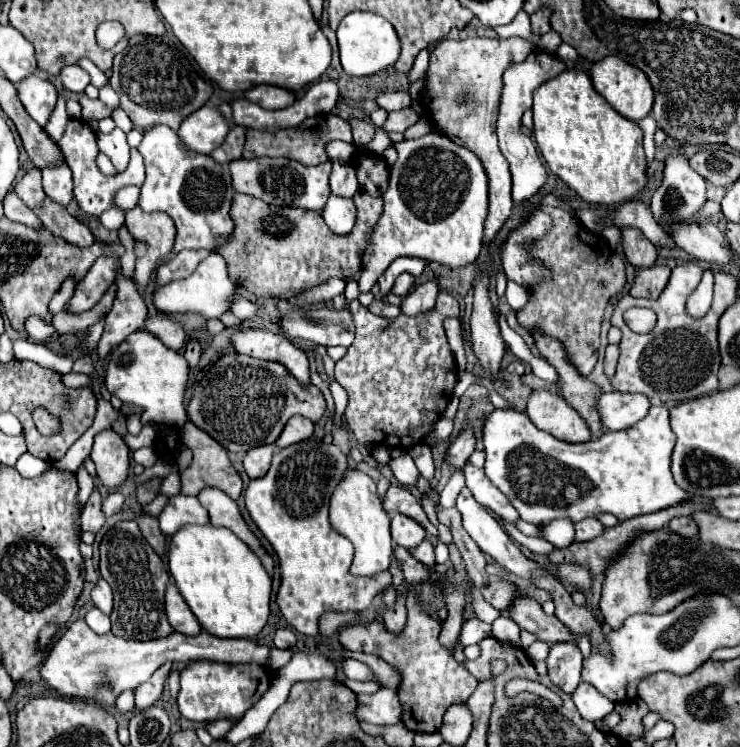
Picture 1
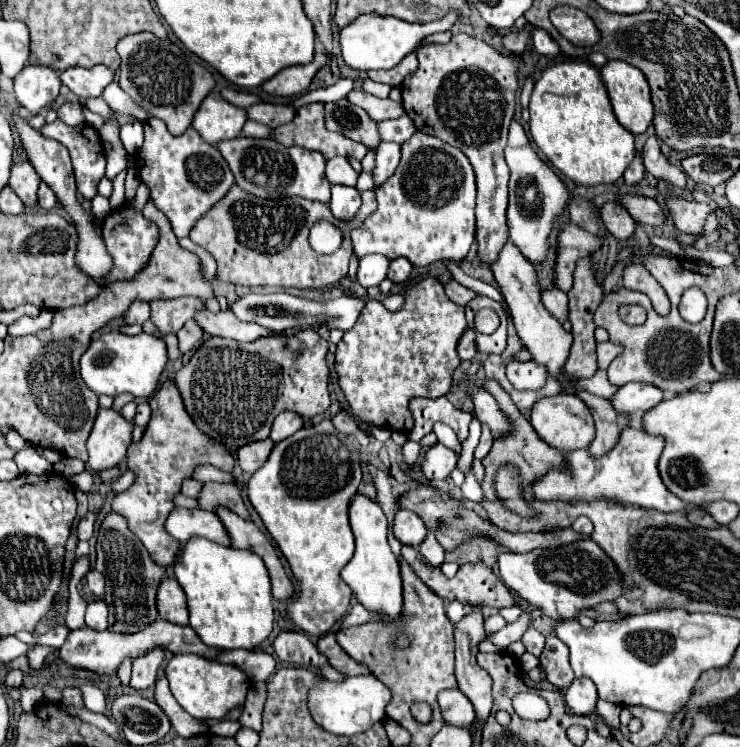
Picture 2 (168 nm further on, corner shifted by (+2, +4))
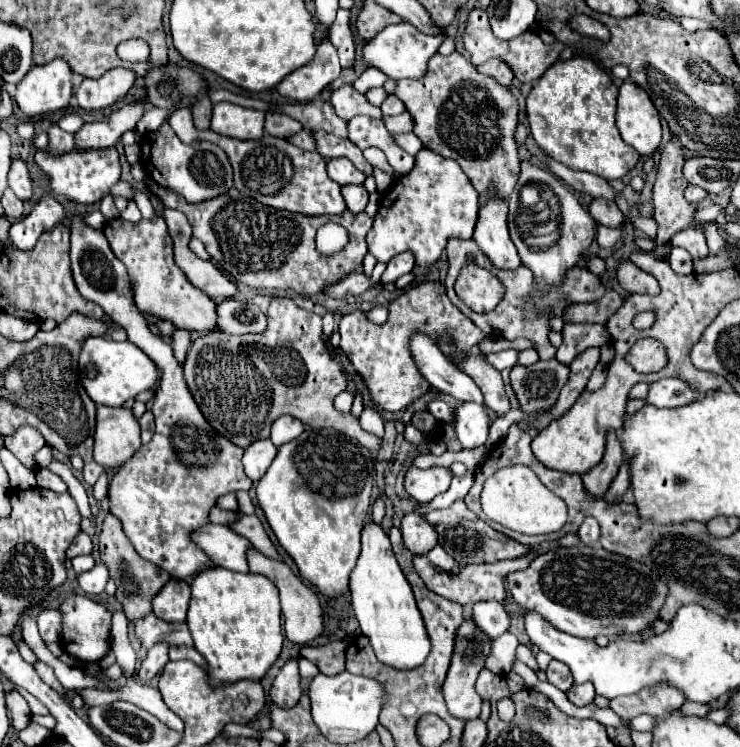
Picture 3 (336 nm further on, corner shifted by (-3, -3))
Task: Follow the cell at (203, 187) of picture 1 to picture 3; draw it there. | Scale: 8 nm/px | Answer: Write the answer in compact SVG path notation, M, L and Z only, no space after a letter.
M168 123L142 137L140 165L160 187L172 189L192 205L220 197L232 189L232 167L226 153L210 141L192 141L188 145L182 143Z

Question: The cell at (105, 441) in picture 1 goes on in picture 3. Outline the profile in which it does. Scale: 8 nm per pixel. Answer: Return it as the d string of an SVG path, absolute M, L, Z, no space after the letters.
M98 407L94 461L106 469L124 465L140 449L140 425L130 409Z

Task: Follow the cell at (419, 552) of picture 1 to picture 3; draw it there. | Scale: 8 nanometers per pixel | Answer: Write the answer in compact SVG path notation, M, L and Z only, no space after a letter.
M436 545L426 557L428 557L436 567L440 567L442 571L452 571L452 567L454 567L454 563L456 563L440 545Z

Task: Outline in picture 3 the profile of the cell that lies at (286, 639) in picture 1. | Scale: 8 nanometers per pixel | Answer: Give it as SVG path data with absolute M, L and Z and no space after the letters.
M290 657L274 679L270 699L278 707L294 707L302 695L302 689L298 687L298 659L300 657Z

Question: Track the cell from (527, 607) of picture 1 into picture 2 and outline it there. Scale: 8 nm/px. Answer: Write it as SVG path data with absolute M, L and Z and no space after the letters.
M403 546L401 548L403 558L409 562L409 566L415 570L415 574L433 590L437 592L437 596L441 596L443 600L459 600L459 602L479 602L483 606L491 606L491 608L505 608L505 606L513 606L513 593L505 586L505 584L497 577L493 576L493 570L489 566L485 566L483 562L475 562L475 564L463 564L459 568L459 572L453 578L447 578L439 568L433 568L431 564L421 560L421 554L417 548L413 546Z

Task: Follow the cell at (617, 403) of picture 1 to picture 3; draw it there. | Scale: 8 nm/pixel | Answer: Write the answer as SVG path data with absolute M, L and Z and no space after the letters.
M660 379L656 383L650 383L650 391L646 397L646 403L652 407L680 407L696 399L696 393L686 387L680 379Z

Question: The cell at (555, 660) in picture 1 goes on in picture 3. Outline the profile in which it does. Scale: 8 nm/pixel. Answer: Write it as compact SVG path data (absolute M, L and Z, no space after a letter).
M552 659L546 669L546 675L548 675L548 683L558 687L560 691L568 691L572 687L572 673L566 667L566 663L562 663L562 661Z

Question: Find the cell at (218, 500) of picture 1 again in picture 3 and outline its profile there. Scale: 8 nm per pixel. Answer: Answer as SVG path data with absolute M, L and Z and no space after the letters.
M250 547L250 551L246 553L246 557L248 557L248 565L250 565L250 571L252 573L260 573L260 575L268 577L278 587L282 615L284 615L284 631L286 631L286 637L290 641L294 641L294 643L306 643L306 641L312 641L314 637L318 637L322 633L322 609L320 609L320 603L318 603L316 593L302 579L298 579L294 575L294 571L284 561L270 559L270 557L262 555L254 547Z

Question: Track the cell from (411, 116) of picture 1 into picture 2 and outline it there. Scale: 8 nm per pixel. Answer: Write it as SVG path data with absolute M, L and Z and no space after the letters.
M341 98L337 102L325 104L325 126L331 132L339 132L369 148L361 166L365 172L371 174L375 168L375 154L371 150L381 142L379 134L377 134L377 122L369 120L369 116L363 108L353 106L347 98Z

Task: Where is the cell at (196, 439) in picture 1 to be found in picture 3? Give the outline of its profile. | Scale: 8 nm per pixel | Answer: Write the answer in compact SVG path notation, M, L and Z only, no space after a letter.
M238 511L238 519L230 525L230 529L234 529L238 535L246 537L260 553L280 559L280 555L276 553L276 547L272 545L270 537L266 535L266 531L264 531L264 527L256 515L244 515Z

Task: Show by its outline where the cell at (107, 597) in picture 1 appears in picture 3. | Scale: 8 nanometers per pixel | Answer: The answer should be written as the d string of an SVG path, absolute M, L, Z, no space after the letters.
M98 563L90 571L78 575L78 585L88 595L102 595L106 583L108 583L108 571L106 571L106 565L102 565L102 563Z

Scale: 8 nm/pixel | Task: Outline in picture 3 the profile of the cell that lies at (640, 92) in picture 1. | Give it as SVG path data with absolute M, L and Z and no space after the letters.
M632 81L620 85L616 125L622 139L640 155L650 157L656 153L662 137L660 115L650 95Z

